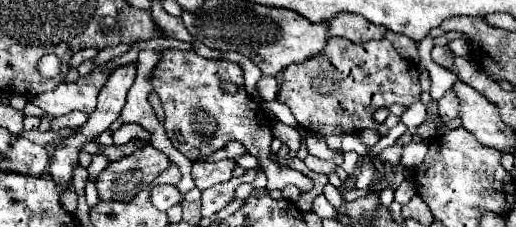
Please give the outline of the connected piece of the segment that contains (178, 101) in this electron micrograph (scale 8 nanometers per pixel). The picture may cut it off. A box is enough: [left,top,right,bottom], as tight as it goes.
[152,51,312,193]

